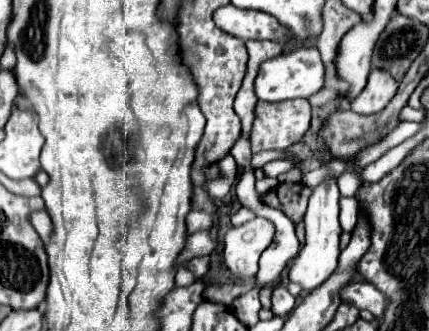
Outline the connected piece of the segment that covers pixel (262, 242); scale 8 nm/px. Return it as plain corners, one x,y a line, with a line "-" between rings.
255,217
253,221
241,225
241,227
231,227
229,233
225,235
225,265
231,269
231,273
237,279
251,279
257,273
257,261
261,257
261,253
267,249
267,245
273,241
275,235
275,227
271,221
263,219
263,217

